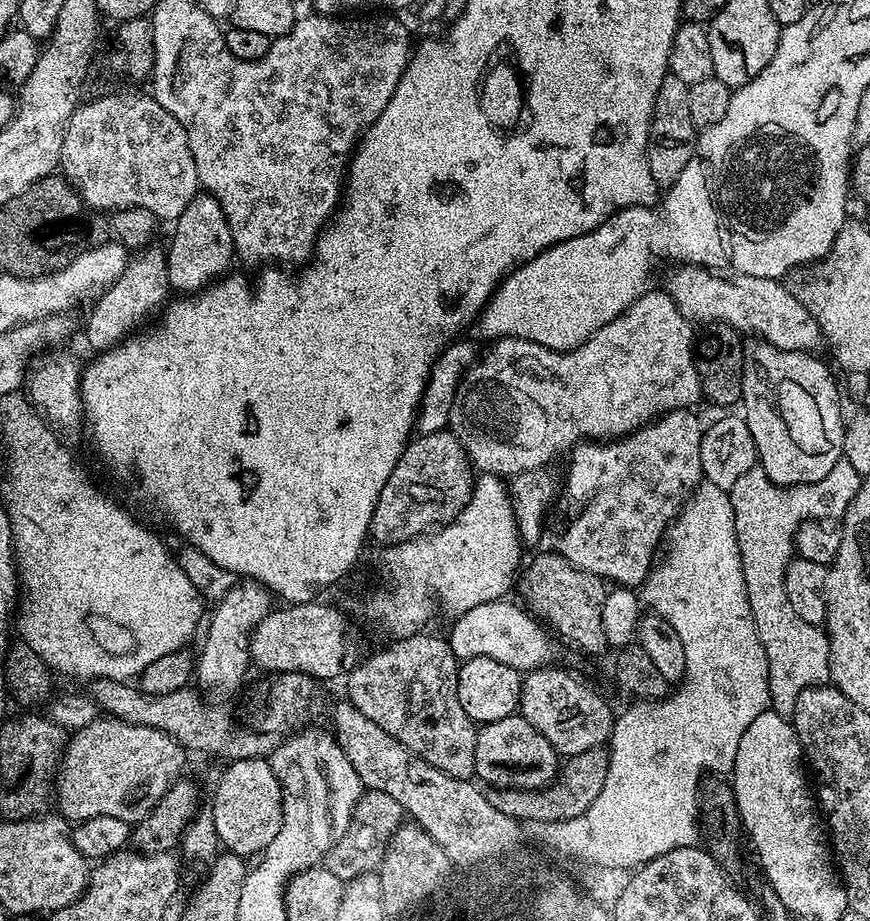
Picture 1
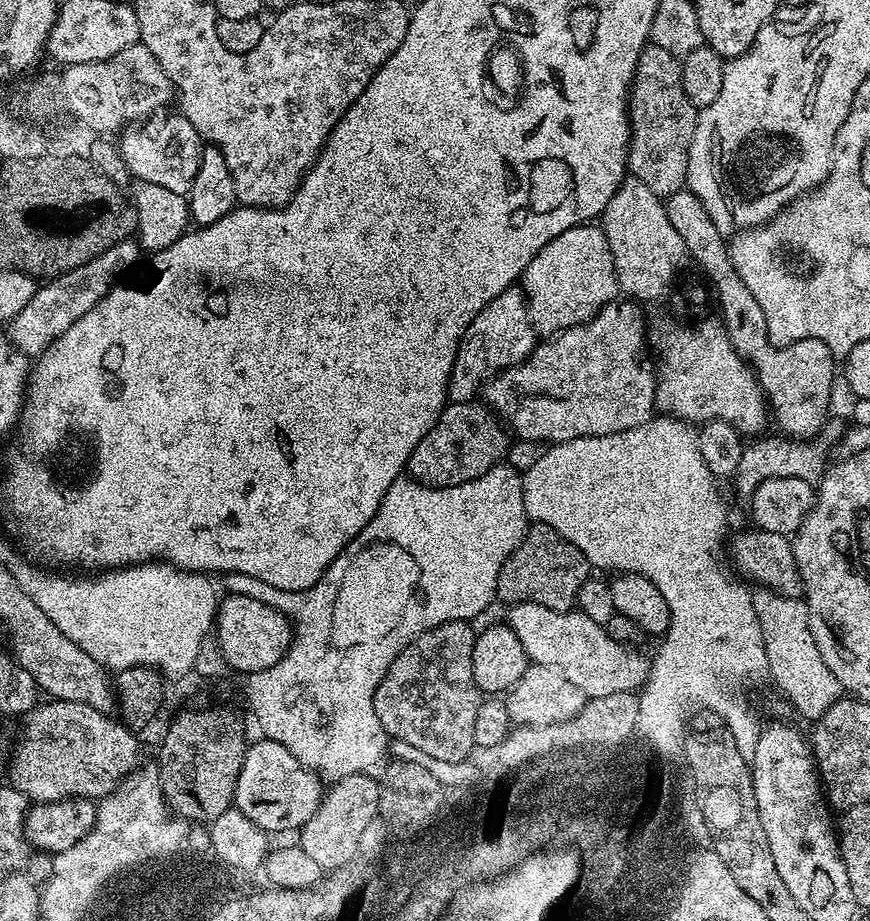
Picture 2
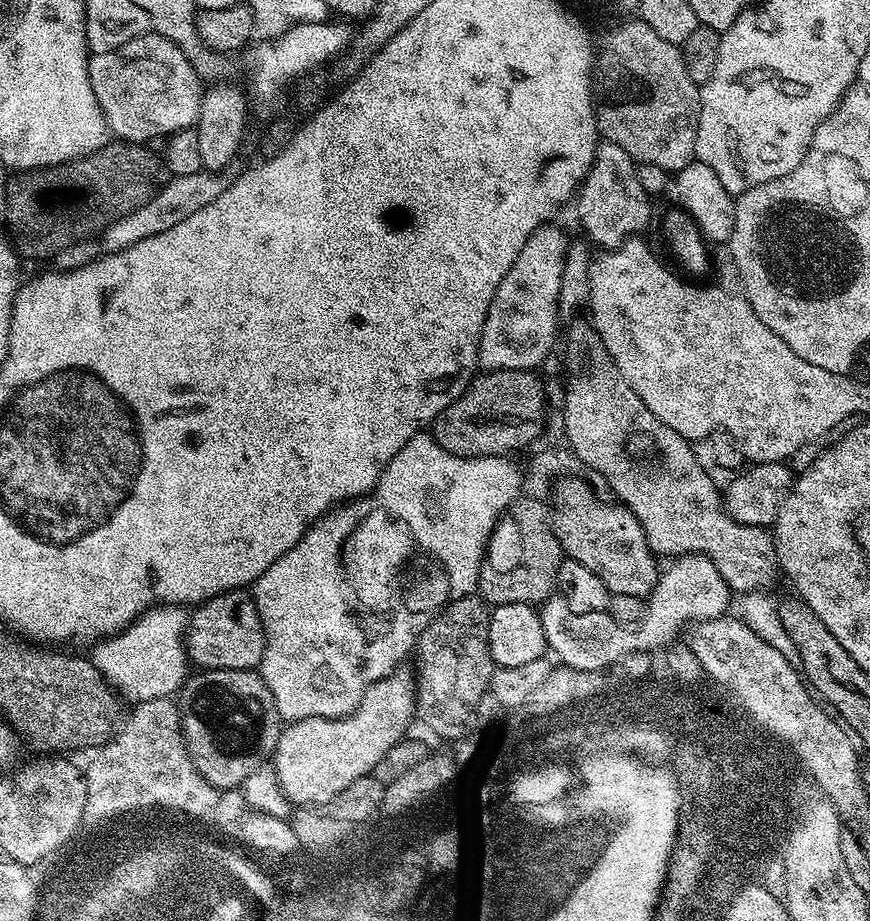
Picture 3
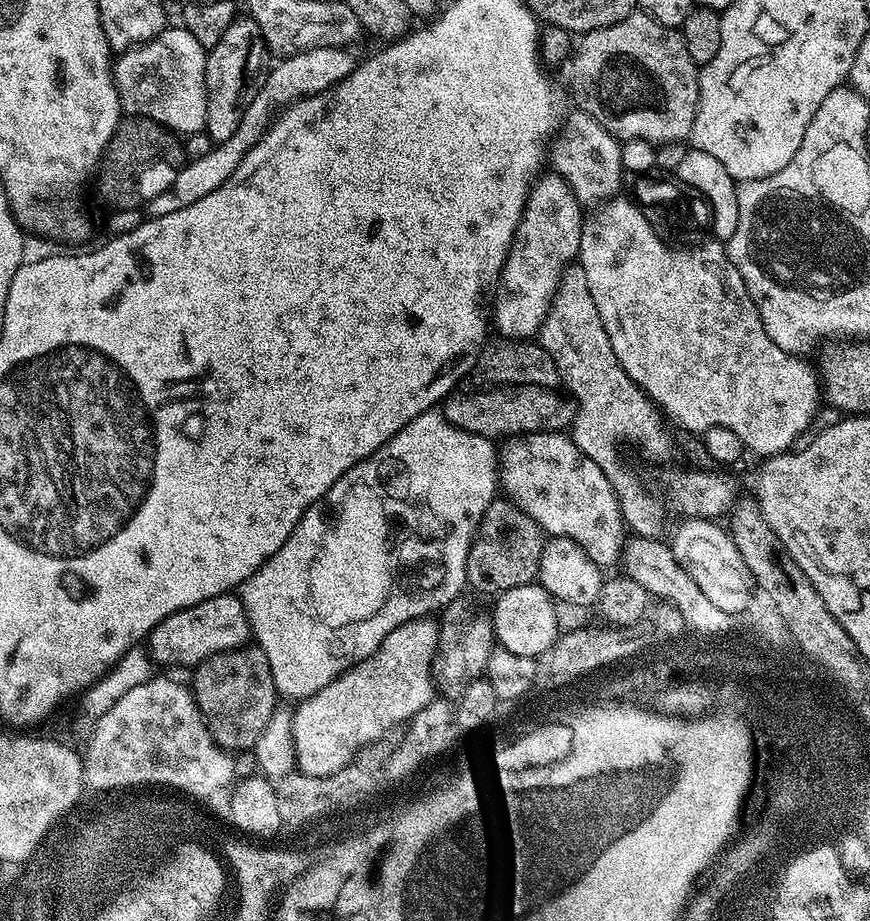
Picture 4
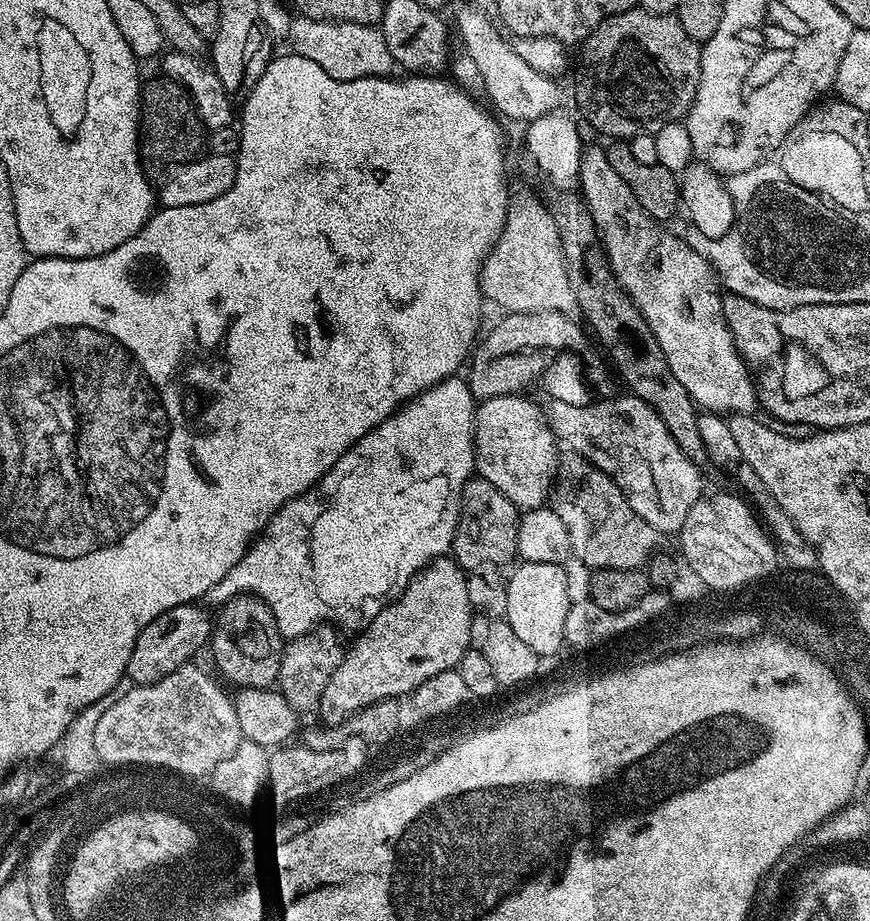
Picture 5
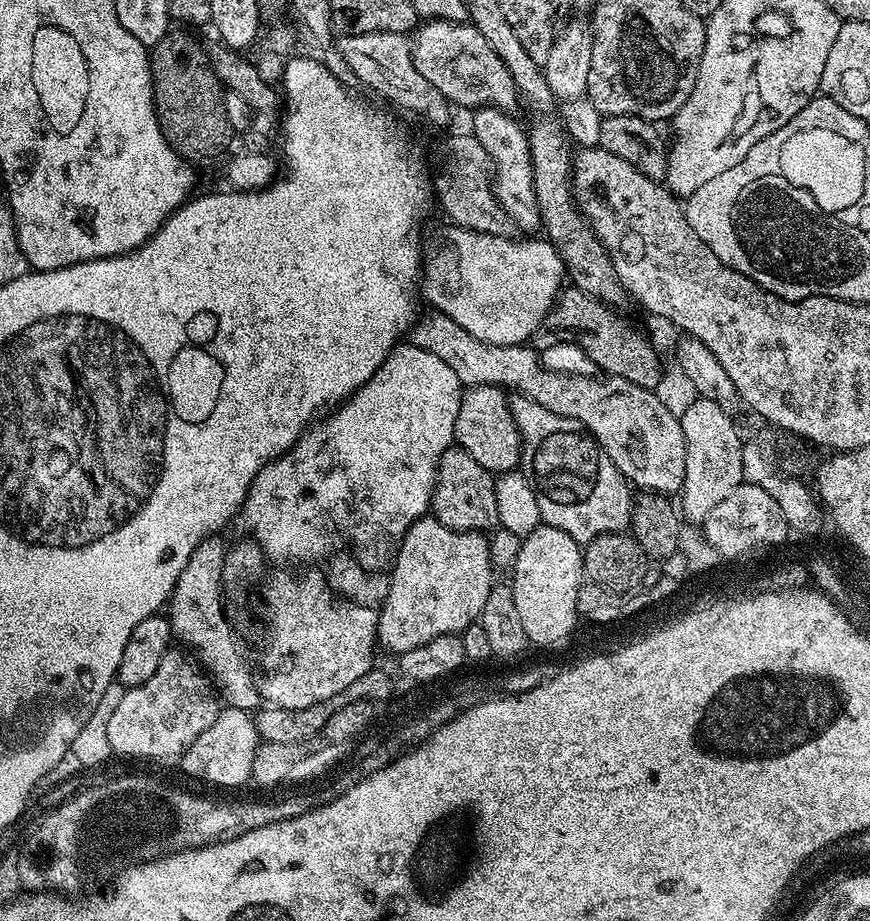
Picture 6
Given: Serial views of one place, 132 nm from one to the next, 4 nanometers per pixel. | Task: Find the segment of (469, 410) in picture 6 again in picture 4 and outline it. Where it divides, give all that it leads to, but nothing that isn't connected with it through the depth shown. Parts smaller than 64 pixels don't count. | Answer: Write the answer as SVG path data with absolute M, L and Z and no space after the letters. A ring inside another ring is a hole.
M563 431L525 432L523 435L509 435L498 452L498 484L503 495L520 508L549 537L570 538L586 550L595 564L607 566L621 557L624 544L622 530L625 529L624 517L620 515L620 500L612 484L602 474L598 462L586 458L578 450L571 435Z

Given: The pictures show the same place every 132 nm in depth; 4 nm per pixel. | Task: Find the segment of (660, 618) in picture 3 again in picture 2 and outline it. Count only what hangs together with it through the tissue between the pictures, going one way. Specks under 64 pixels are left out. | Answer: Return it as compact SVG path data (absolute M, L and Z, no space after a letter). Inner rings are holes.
M513 604L507 611L506 623L518 634L518 642L522 642L522 650L526 650L529 661L562 670L586 698L636 692L648 681L649 657L644 657L635 647L619 644L609 636L605 625L594 622L594 618L586 618L582 611L559 612L537 604Z

